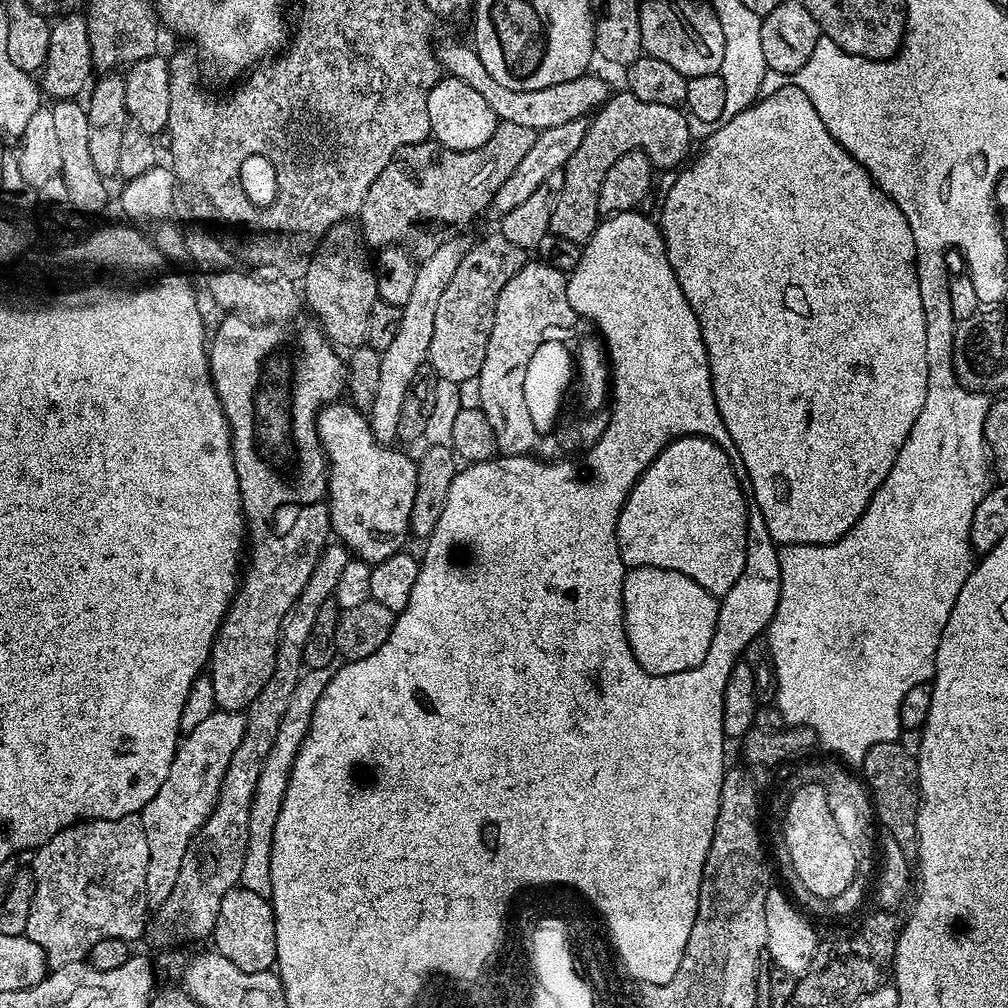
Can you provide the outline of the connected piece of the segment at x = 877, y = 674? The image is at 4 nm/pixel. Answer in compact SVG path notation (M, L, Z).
M947 343L940 344L937 348L935 345L928 357L928 389L922 414L918 414L918 422L914 422L894 466L890 466L890 474L886 474L882 486L878 486L874 498L870 498L858 522L846 535L829 544L785 544L779 549L780 597L776 612L766 629L772 665L776 668L775 707L780 707L780 712L788 719L789 725L811 728L813 737L819 743L821 740L830 751L837 752L842 759L849 760L852 764L859 765L870 746L878 742L901 739L900 707L902 698L906 698L906 690L910 690L910 686L929 683L935 677L936 651L942 638L942 630L954 610L954 604L966 578L974 567L970 522L974 518L974 510L978 510L978 502L982 502L990 487L990 461L984 447L984 423L989 403L989 397L985 393L965 388L956 377L956 369L952 367L951 347Z

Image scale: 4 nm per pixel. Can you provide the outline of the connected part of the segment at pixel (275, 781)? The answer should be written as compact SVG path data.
M309 668L303 673L294 686L294 694L290 694L290 706L286 706L284 721L280 723L278 734L274 738L274 746L270 746L270 754L264 756L262 770L258 774L258 786L254 790L252 809L250 810L250 826L246 838L244 860L238 869L239 883L254 894L271 897L272 883L270 882L270 850L274 842L274 826L278 822L278 810L282 806L282 798L286 794L288 779L292 773L292 763L304 740L304 732L296 729L296 720L307 721L312 714L312 705L322 698L322 690L330 682L332 672L328 668Z

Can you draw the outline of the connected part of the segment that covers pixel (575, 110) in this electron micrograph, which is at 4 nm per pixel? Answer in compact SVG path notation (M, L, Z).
M585 74L570 82L560 82L558 86L550 86L546 90L506 90L506 86L496 83L491 76L481 75L480 81L475 81L474 87L490 106L497 121L514 126L526 126L536 133L545 132L554 126L563 126L566 122L585 119L604 107L608 101L610 89L600 76Z

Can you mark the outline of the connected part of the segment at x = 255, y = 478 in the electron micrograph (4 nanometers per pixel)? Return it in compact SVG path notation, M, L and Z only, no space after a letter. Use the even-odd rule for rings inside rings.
M235 314L225 315L225 320L221 322L216 328L216 333L211 333L210 343L207 345L206 351L208 353L208 371L212 373L212 384L216 388L216 393L220 399L220 405L224 411L223 420L228 424L228 432L232 436L232 457L234 458L234 470L238 474L238 486L240 487L240 508L242 509L242 515L244 518L244 523L246 525L246 540L250 545L250 552L252 548L252 561L247 561L246 571L243 573L242 579L239 581L238 587L236 589L236 594L232 598L232 603L228 606L228 612L224 615L224 619L220 621L220 629L216 632L216 640L212 643L212 655L210 657L210 679L212 685L214 686L214 698L216 699L217 709L223 710L225 712L238 712L243 713L250 706L250 702L254 702L254 698L258 698L258 694L262 694L262 686L266 686L266 682L270 682L270 674L274 674L274 662L276 661L276 651L278 650L278 642L280 641L280 631L282 630L282 622L284 621L284 616L290 610L290 606L294 606L294 602L298 598L298 594L302 594L302 590L306 586L306 582L310 578L312 573L312 568L315 566L320 553L323 551L325 545L329 543L330 537L328 537L328 524L330 525L330 509L325 503L326 497L328 495L328 461L324 458L324 451L320 448L320 439L316 434L316 413L324 407L325 404L329 402L336 402L341 399L340 391L344 388L344 378L346 379L346 364L345 361L339 360L338 357L332 356L333 345L329 343L326 339L323 331L319 327L313 326L313 328L304 328L300 333L295 336L292 332L275 332L275 327L265 326L264 324L251 324L250 322L243 320L242 317Z

